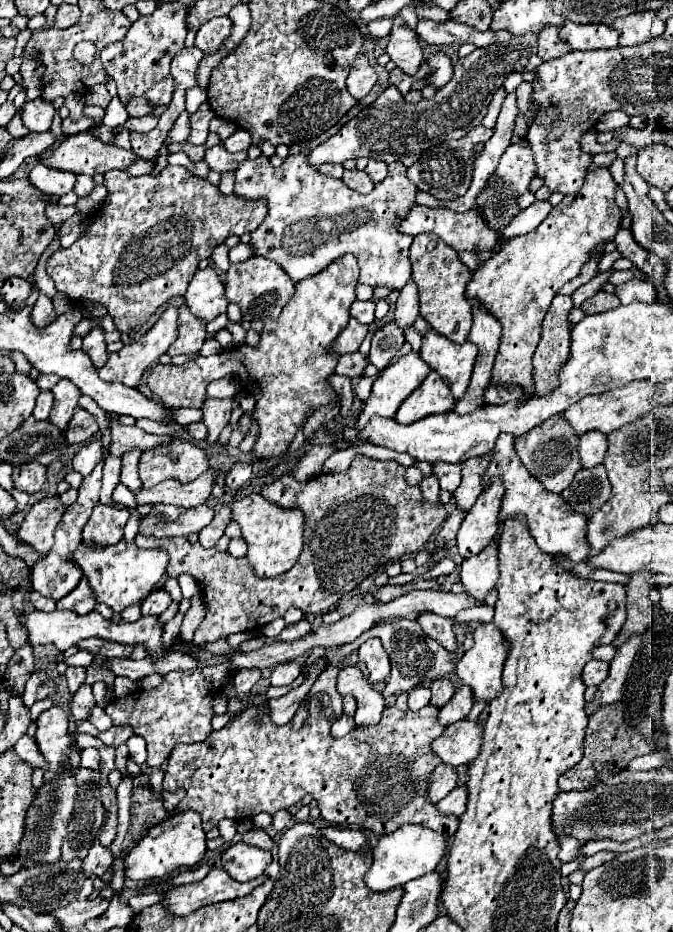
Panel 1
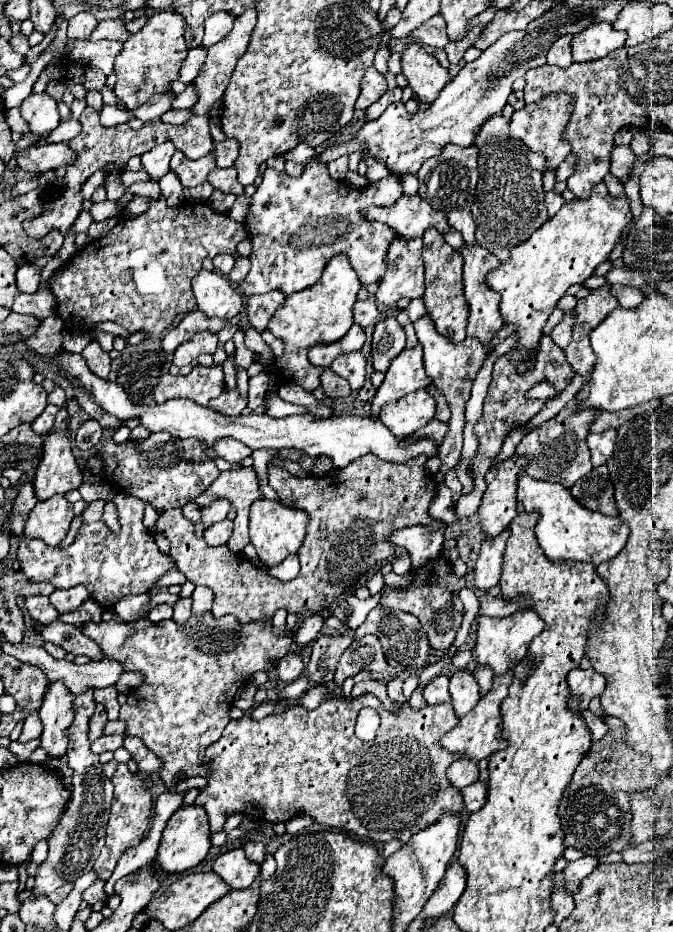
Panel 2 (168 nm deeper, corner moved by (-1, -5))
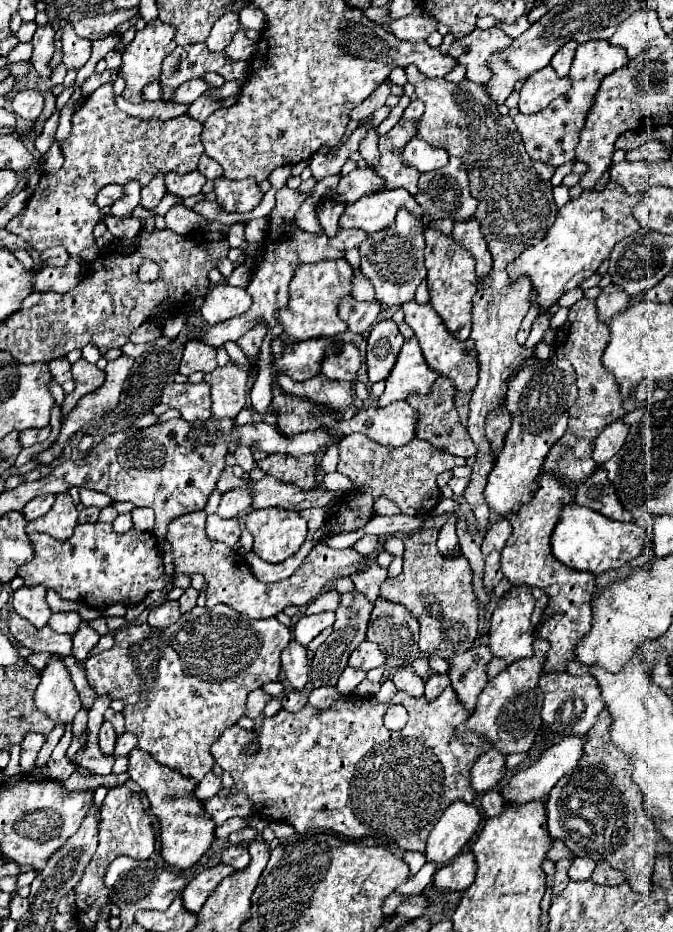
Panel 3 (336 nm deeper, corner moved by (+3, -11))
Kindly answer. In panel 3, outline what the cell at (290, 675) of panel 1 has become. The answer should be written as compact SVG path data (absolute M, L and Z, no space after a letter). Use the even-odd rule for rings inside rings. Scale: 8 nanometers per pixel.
M291 640L289 646L281 654L281 670L287 678L287 682L295 690L303 690L303 686L307 682L307 668L309 668L307 650L303 646L299 646L295 640Z

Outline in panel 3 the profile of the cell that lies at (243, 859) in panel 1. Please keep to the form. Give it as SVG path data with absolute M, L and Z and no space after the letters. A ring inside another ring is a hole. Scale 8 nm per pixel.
M217 864L205 872L201 872L197 878L193 878L185 890L183 890L183 904L191 912L199 912L205 900L213 894L213 890L221 884L223 878L231 876L235 872L233 866L229 864Z

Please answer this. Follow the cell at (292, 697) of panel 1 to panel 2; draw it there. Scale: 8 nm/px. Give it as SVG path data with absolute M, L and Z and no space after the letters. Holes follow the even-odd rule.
M347 634L319 636L313 644L313 652L311 652L311 658L307 664L309 680L317 682L317 684L325 684L325 682L333 680L337 662L339 662L341 654L349 648L351 642L353 642L353 638Z

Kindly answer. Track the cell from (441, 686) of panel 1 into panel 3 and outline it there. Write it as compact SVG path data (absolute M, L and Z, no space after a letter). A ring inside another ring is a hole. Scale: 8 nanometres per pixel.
M433 674L433 676L429 676L429 680L425 682L425 694L423 694L425 700L433 702L447 686L451 686L447 674Z

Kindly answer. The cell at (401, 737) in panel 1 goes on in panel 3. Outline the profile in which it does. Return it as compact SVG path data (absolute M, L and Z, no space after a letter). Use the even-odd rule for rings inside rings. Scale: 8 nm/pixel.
M451 686L445 688L435 702L397 692L393 704L403 704L409 712L405 728L397 732L383 726L383 714L389 704L371 704L369 700L351 698L319 714L311 706L299 712L279 710L271 718L263 718L261 728L255 730L229 726L211 746L211 756L215 764L233 778L229 794L247 794L253 804L253 814L263 820L287 822L301 834L313 828L327 828L351 840L361 840L369 834L369 838L377 838L379 844L395 844L401 850L423 852L425 838L445 808L455 800L471 804L477 798L477 794L469 790L469 766L477 756L487 752L489 746L475 734L453 738L453 730L465 722L467 714L461 710L461 702L457 702ZM249 744L257 746L253 754L245 754L245 746Z

